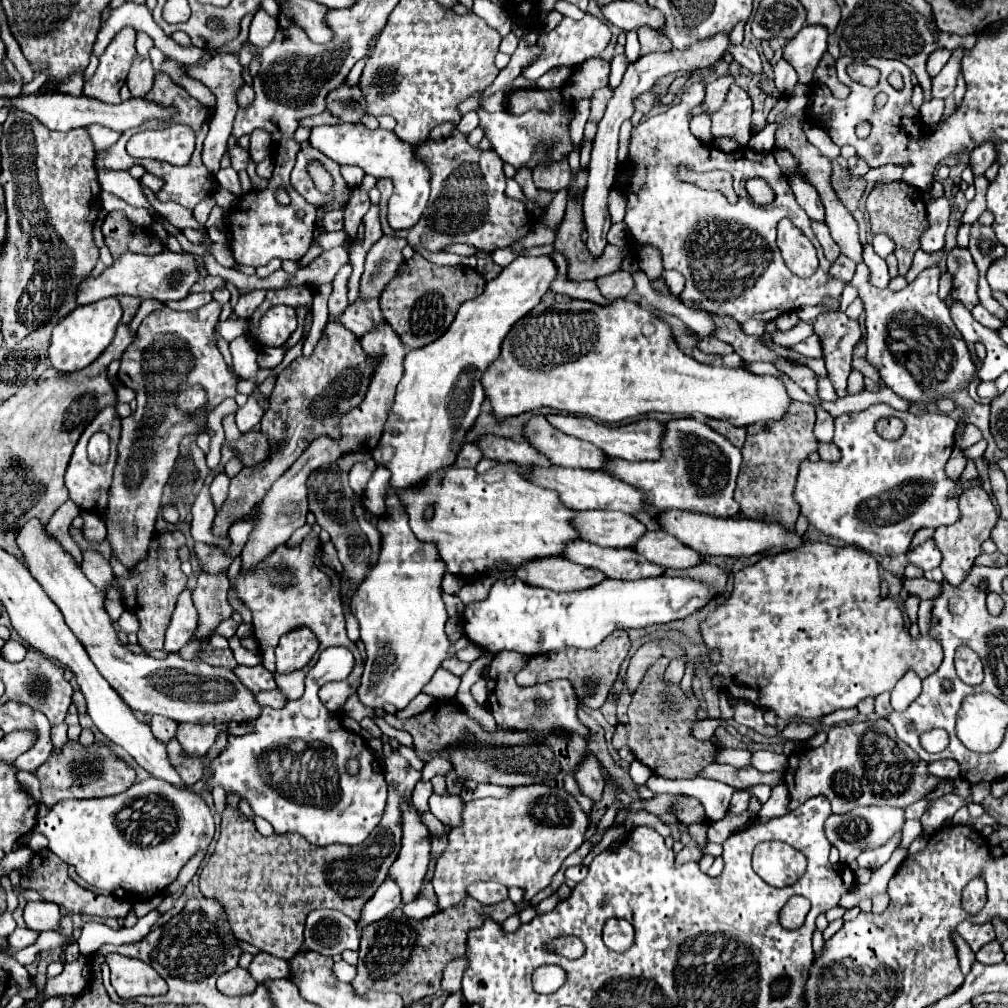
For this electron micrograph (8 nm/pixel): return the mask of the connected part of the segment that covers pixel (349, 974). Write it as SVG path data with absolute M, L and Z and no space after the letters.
M335 962L333 964L333 974L335 978L339 978L339 982L351 982L351 978L355 978L355 966L347 964L347 962Z

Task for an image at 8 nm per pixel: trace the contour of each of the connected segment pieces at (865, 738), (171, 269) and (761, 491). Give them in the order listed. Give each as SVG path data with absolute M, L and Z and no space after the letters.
M883 718L833 726L823 746L789 756L785 776L793 782L791 786L787 784L789 810L821 794L829 798L835 814L847 814L847 810L857 806L905 808L921 800L941 782L927 774L927 764L897 738L891 722Z
M165 248L165 254L157 256L145 256L145 254L131 254L125 252L121 258L117 258L107 270L103 270L97 278L89 276L85 278L77 288L77 306L85 306L91 302L97 302L101 298L109 296L139 296L139 298L155 298L159 302L171 302L171 300L183 300L189 292L189 288L199 280L197 262L191 254L175 254Z
M791 402L787 418L779 422L757 422L747 426L747 442L743 446L743 464L737 478L735 500L741 506L737 516L753 520L781 522L787 530L795 528L799 516L799 504L793 499L793 491L799 472L799 464L817 450L817 438L813 434L815 408L803 402Z

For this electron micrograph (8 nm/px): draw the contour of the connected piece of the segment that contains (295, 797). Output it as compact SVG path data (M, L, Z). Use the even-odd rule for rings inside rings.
M347 648L323 650L317 664L307 672L303 698L289 700L285 708L281 710L263 706L263 714L259 716L259 722L247 722L255 728L253 734L229 736L229 742L223 754L211 762L213 776L207 786L211 788L215 784L221 784L227 792L237 792L241 798L245 798L251 804L257 816L265 818L273 826L275 834L299 832L311 844L317 844L317 846L361 844L381 822L381 816L385 810L387 784L383 778L383 768L379 766L377 756L373 756L367 750L367 744L357 734L345 730L341 724L341 716L337 712L327 712L327 708L321 704L317 696L323 684L347 678L353 664L355 664L353 654ZM349 758L357 758L361 764L361 770L357 776L349 776L345 772L345 762Z

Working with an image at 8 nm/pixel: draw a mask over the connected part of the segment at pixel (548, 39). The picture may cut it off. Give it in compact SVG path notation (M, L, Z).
M585 16L583 20L561 20L557 24L557 28L551 30L549 34L539 34L539 42L543 44L543 54L529 68L523 70L523 76L527 80L533 80L535 82L545 72L549 72L551 68L583 64L585 60L599 56L607 48L609 40L611 40L609 28L601 20L597 20L595 16Z

